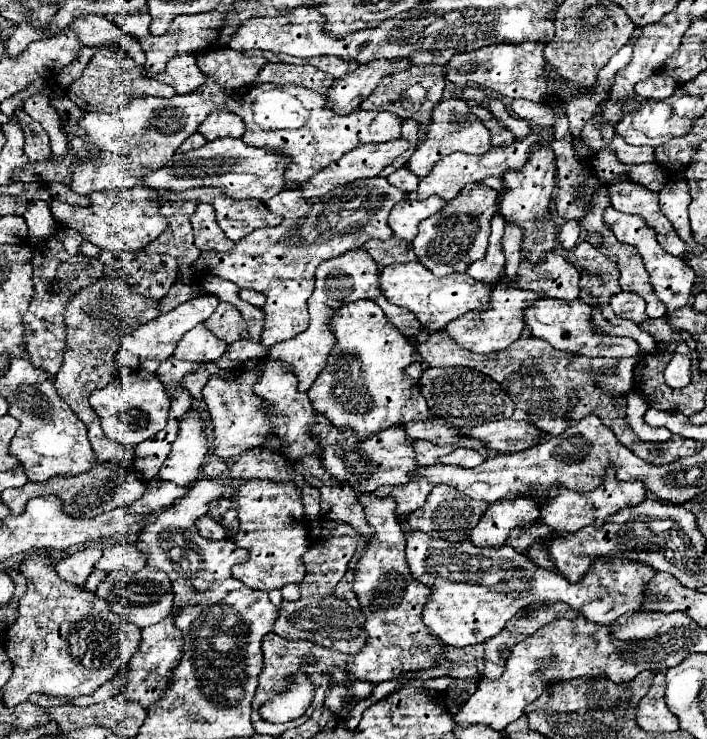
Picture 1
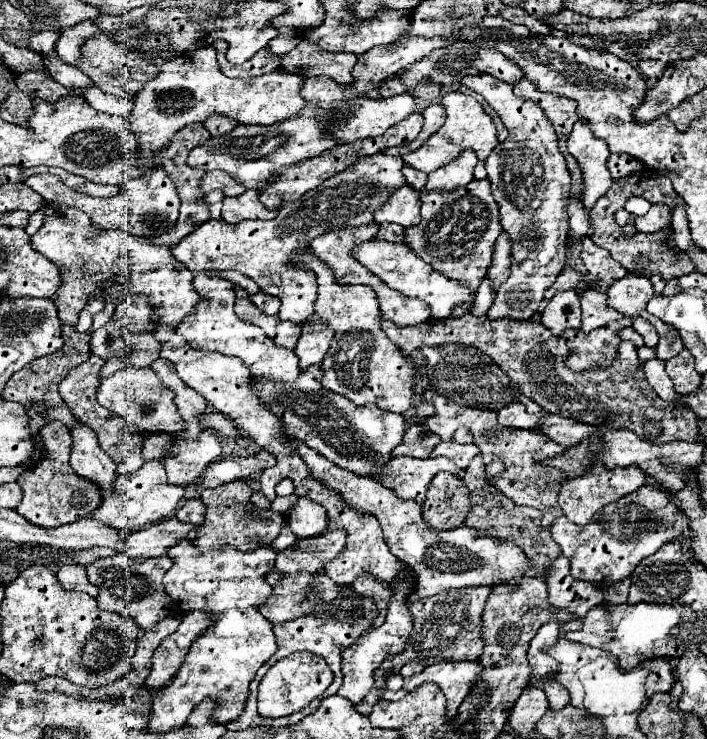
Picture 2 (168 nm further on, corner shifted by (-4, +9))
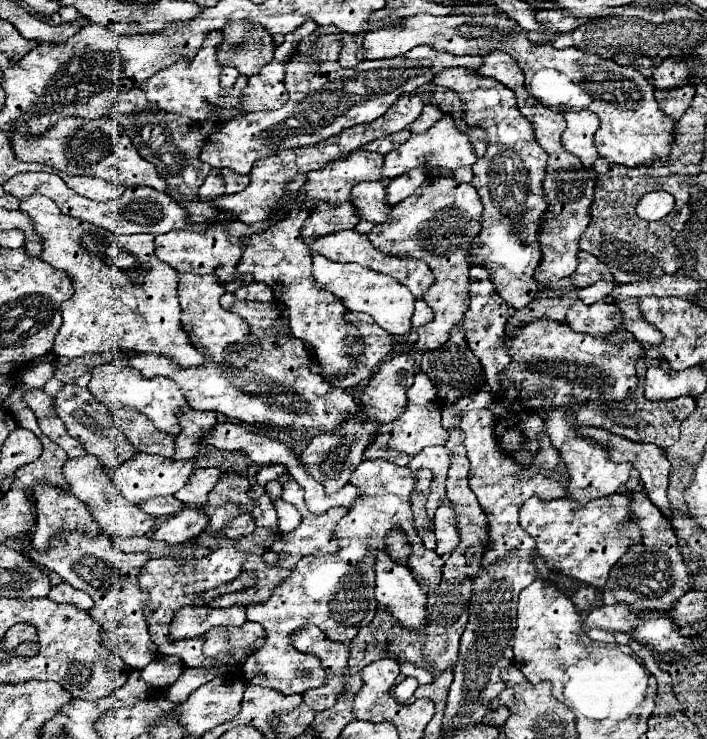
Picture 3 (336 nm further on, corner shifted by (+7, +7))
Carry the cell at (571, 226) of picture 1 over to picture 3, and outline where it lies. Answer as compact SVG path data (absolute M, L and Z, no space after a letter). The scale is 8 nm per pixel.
M564 111L562 113L568 127L562 135L562 145L566 151L578 155L584 163L584 167L588 167L588 171L592 171L592 175L596 175L592 163L598 159L596 155L596 147L594 147L594 133L598 131L598 119L592 111Z

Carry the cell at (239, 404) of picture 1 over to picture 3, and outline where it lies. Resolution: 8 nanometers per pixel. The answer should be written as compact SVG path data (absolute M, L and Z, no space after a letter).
M116 361L98 365L92 369L92 379L88 383L88 391L94 395L94 399L108 409L136 409L142 411L160 431L168 431L172 435L180 433L178 415L176 411L184 407L184 395L180 393L178 385L168 377L152 377L146 379L140 371L134 367L124 367Z

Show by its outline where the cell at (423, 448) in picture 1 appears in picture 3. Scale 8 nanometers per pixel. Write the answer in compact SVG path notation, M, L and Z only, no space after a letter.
M380 433L376 437L376 441L374 441L376 445L372 445L372 447L368 447L364 451L364 459L386 459L386 461L396 463L396 465L408 465L412 457L406 455L406 453L400 453L400 451L390 449L388 447L388 439L390 439L388 433Z

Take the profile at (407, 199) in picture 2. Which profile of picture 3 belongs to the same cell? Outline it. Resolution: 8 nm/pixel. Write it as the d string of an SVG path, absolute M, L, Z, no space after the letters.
M362 181L352 187L352 205L366 221L384 223L392 211L392 207L384 203L384 195L386 187L382 181Z

